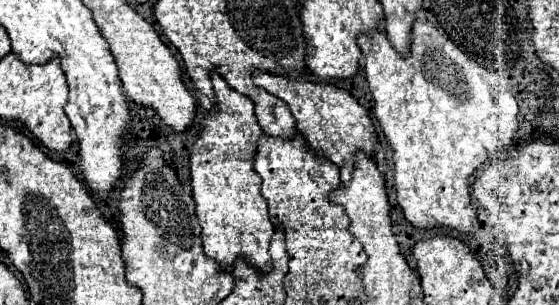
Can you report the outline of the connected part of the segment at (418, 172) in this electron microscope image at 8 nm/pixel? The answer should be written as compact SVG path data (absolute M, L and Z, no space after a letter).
M420 18L412 26L410 58L396 54L384 32L376 32L374 38L360 36L358 46L366 60L364 72L376 102L374 114L394 150L396 194L406 220L418 230L454 228L466 236L474 234L478 220L476 208L470 202L470 176L512 146L518 130L518 102L512 96L504 76L490 74L490 70L478 66L454 42Z

